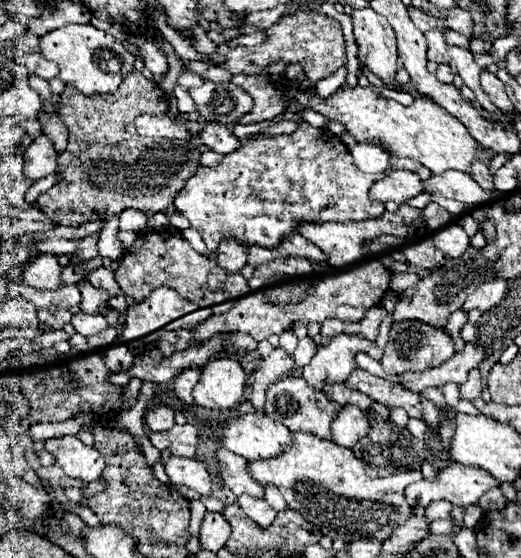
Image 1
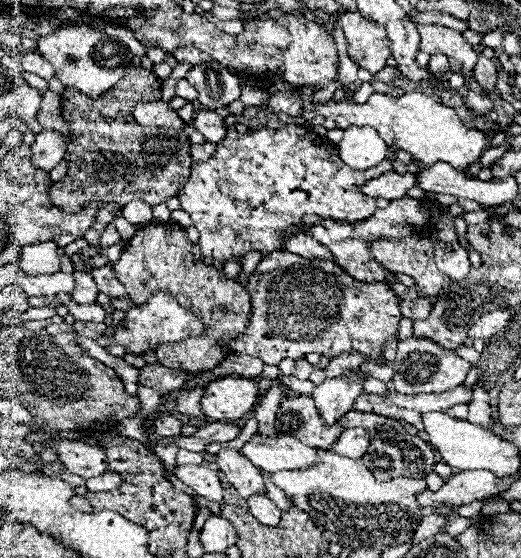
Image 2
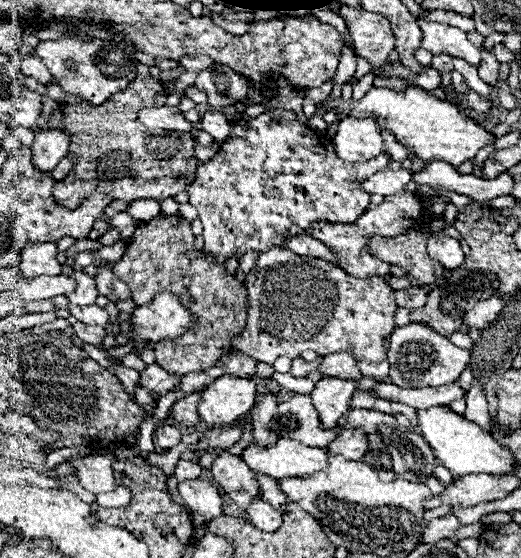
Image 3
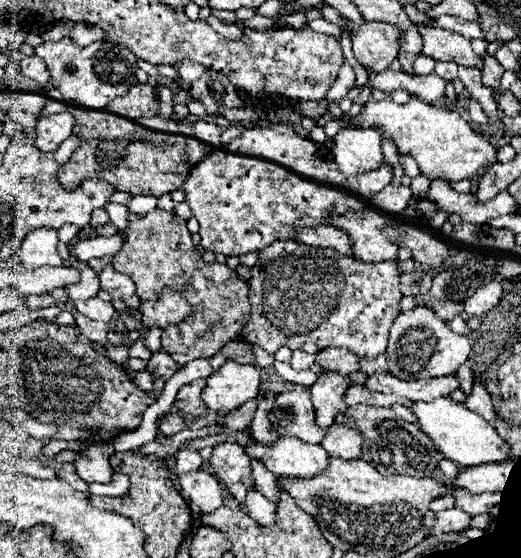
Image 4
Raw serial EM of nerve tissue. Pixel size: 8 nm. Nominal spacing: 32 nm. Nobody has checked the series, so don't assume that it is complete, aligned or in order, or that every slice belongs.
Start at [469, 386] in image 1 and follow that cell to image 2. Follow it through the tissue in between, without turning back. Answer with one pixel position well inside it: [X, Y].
[480, 409]

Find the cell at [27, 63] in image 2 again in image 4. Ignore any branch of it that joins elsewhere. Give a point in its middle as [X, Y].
[31, 66]

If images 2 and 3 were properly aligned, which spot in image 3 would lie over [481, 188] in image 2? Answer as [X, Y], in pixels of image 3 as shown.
[474, 182]

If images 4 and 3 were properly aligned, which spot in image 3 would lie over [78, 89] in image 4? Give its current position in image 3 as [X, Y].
[80, 85]

